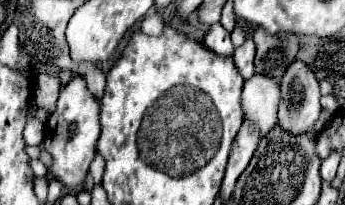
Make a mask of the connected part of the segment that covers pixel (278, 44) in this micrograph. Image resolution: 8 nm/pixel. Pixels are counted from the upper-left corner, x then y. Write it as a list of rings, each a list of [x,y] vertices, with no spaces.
[[[257,27],[253,33],[253,41],[257,45],[255,71],[273,79],[283,77],[299,51],[299,39],[295,33],[269,35],[265,29]]]

